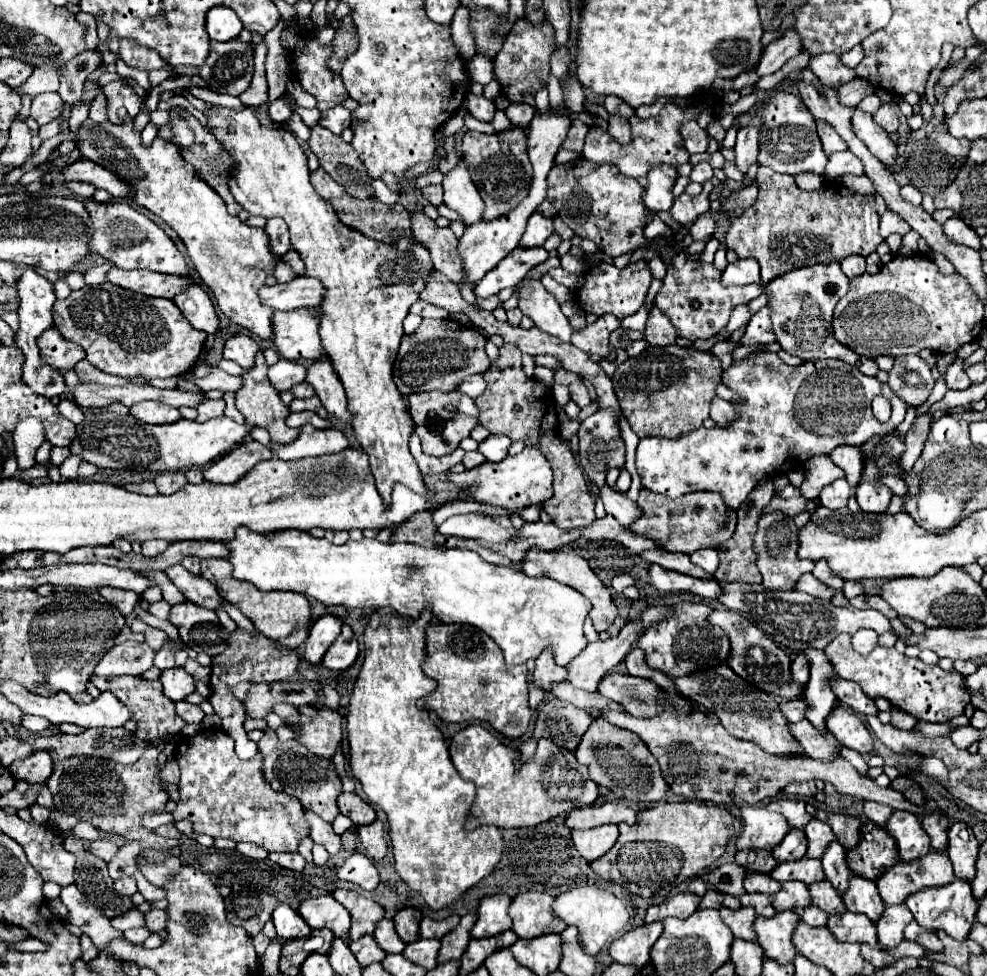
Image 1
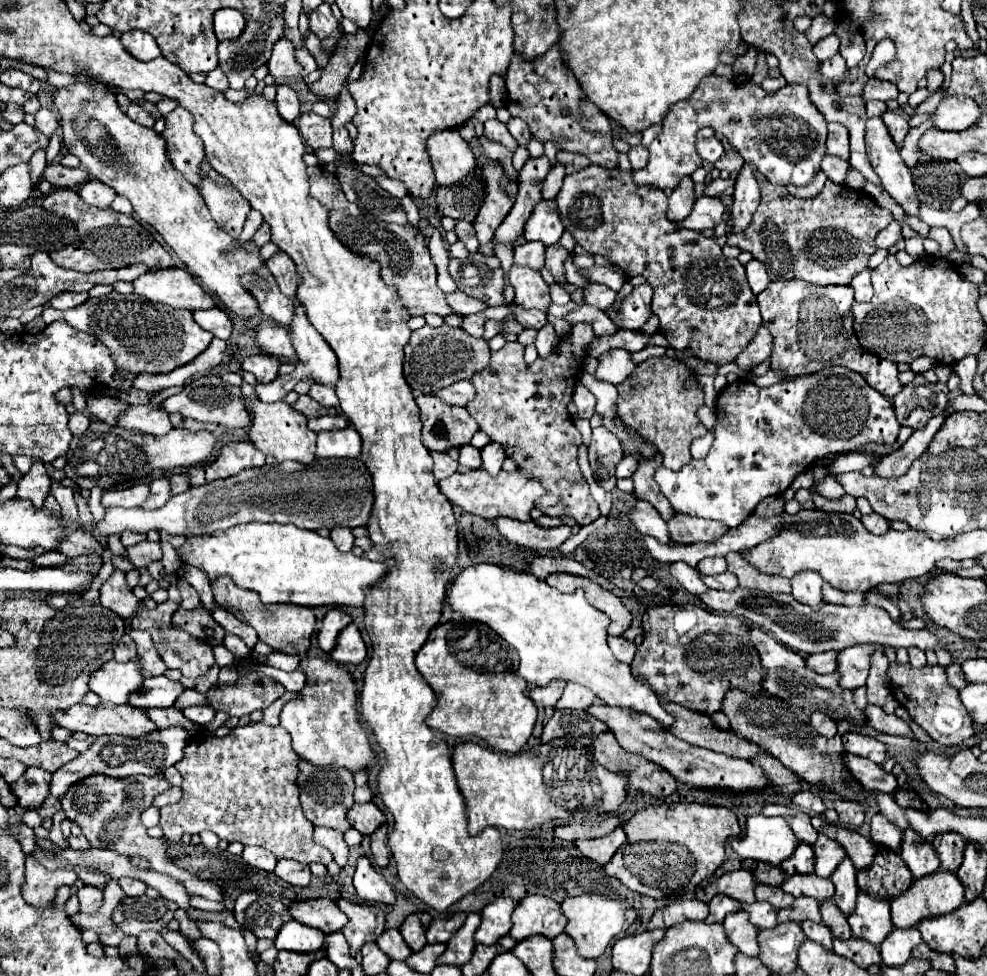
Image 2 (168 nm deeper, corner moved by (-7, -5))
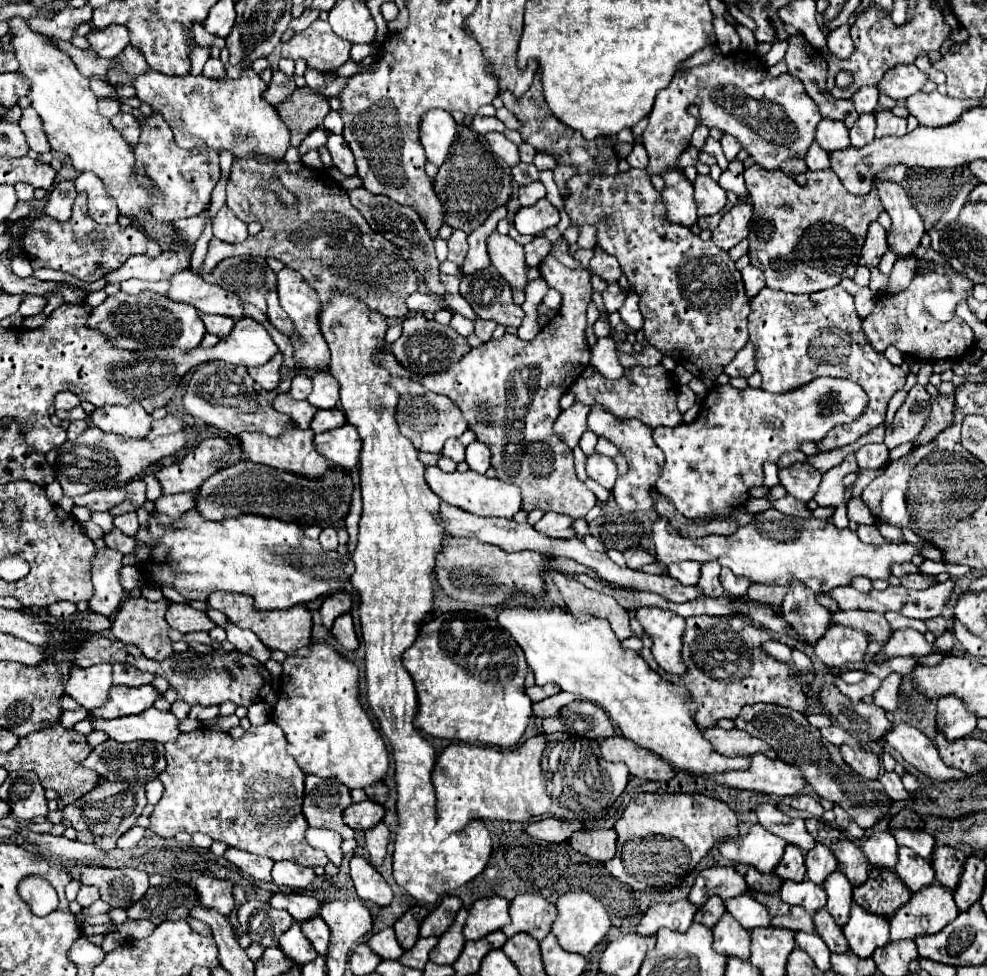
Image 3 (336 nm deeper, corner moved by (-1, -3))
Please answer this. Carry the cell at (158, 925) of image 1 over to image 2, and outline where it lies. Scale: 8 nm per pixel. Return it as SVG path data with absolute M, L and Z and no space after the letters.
M178 909L178 911L174 913L174 919L180 923L180 929L178 929L178 931L180 931L184 937L188 937L188 939L198 939L198 937L200 937L200 931L198 931L196 923L186 915L186 911Z

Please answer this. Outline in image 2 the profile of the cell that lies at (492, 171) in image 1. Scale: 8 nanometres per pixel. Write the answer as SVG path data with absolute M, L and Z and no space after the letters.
M488 159L480 167L480 177L484 181L486 195L478 209L474 229L480 241L480 253L492 255L492 235L500 221L504 221L504 217L512 209L516 201L516 189L520 183L510 179L504 167L492 159Z

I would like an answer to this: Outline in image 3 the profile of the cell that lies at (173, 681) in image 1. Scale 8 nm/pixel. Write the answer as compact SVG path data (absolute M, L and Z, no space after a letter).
M152 685L144 687L112 687L110 699L90 713L96 719L114 719L114 717L126 717L142 713L144 709L152 707L152 703L158 699L158 691Z

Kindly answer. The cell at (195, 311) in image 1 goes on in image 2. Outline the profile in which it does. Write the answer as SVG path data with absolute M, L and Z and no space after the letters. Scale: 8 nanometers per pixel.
M212 307L212 309L198 309L194 311L194 321L210 331L214 337L218 339L228 339L230 333L232 333L232 323L230 323L230 317L218 309L218 307Z

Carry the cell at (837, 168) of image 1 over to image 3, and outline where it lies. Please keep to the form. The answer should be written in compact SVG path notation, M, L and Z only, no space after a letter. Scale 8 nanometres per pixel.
M814 141L810 145L810 151L806 153L806 165L810 171L820 171L820 169L828 169L830 167L830 157L826 151L822 151L822 147L818 147L818 143Z

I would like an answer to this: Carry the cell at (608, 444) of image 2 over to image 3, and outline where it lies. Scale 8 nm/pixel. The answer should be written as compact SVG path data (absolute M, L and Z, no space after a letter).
M594 453L586 461L586 473L590 479L600 483L602 487L612 489L614 481L616 481L616 463L612 461L612 457L604 457L604 455Z

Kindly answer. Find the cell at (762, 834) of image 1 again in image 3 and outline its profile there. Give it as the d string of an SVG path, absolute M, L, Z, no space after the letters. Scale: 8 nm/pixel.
M754 825L740 841L724 839L718 849L724 859L732 863L746 863L762 873L772 873L782 859L786 841L766 831L762 825Z

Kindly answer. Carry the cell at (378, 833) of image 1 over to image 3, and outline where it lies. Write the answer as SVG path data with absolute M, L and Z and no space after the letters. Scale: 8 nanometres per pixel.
M384 821L366 831L366 847L370 851L370 861L374 867L382 865L388 853L388 841L390 841L390 829Z

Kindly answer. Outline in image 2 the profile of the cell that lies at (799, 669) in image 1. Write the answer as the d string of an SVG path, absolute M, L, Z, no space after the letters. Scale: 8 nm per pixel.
M820 653L806 657L806 663L816 673L834 673L836 669L836 653Z

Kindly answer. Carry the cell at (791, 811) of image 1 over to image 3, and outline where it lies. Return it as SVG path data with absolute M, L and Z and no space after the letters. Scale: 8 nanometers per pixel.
M768 803L760 805L756 809L756 815L758 815L760 825L766 827L766 831L772 831L774 835L784 839L786 843L800 847L804 853L816 845L814 837L806 831L806 825L802 819L792 819Z

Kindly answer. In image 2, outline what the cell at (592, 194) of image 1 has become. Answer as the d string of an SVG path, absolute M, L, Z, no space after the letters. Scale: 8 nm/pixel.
M588 165L572 175L564 177L564 185L556 197L560 219L588 253L602 255L614 265L626 271L626 275L644 275L654 289L652 311L660 317L660 333L668 339L670 347L684 351L692 347L696 357L712 363L730 363L752 341L762 317L756 295L750 291L744 267L736 259L726 259L716 239L704 237L698 231L682 229L666 219L668 199L660 189L638 187L632 183L630 171L604 169L600 165Z

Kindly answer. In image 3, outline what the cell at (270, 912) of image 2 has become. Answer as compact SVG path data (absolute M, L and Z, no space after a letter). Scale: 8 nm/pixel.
M246 901L238 907L238 921L238 929L248 933L252 943L262 947L278 947L280 935L296 923L296 919L286 911L278 911L264 901Z

